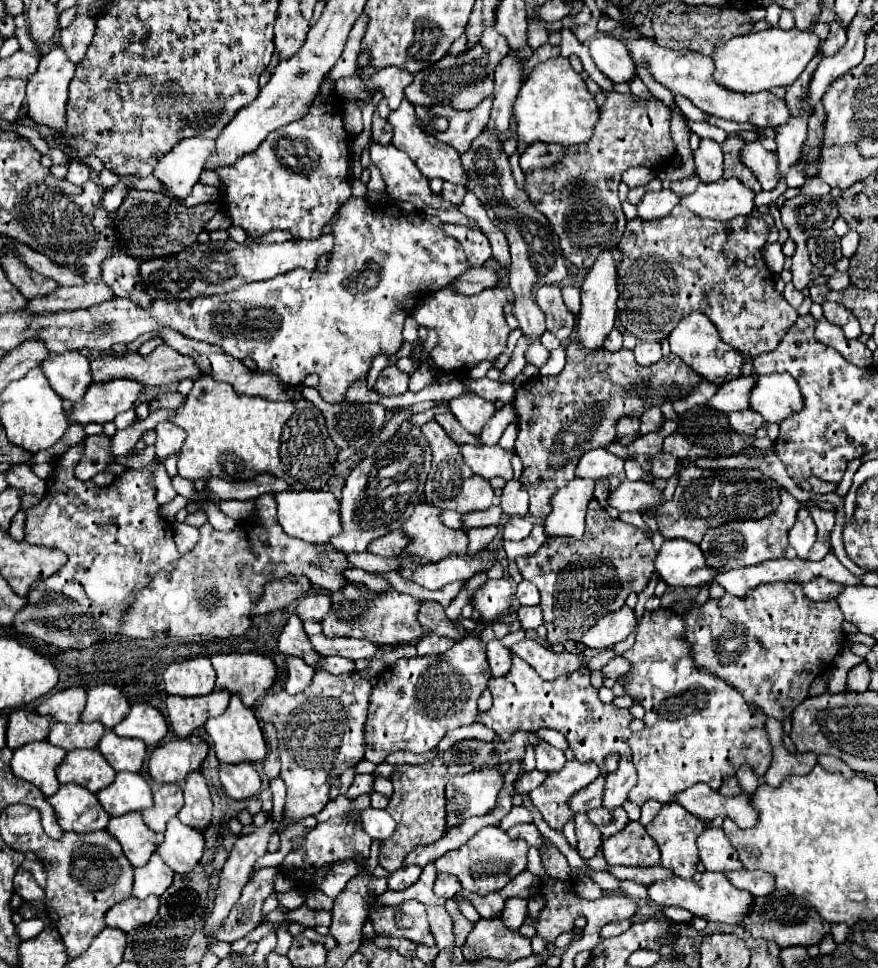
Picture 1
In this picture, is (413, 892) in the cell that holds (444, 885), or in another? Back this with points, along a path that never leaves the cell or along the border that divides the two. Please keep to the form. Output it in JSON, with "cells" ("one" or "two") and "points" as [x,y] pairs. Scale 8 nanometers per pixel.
{"cells":"two","points":[[438,873],[436,875],[433,890],[438,897],[442,897],[442,899],[445,900]]}

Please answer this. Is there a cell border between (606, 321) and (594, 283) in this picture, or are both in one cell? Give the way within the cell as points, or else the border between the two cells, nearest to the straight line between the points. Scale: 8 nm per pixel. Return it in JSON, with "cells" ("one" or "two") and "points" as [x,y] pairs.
{"cells":"one","points":[[603,302]]}

